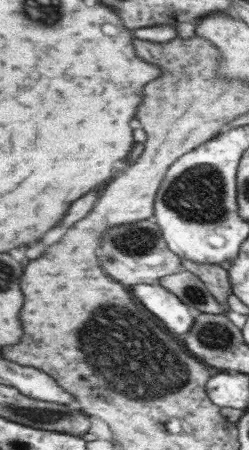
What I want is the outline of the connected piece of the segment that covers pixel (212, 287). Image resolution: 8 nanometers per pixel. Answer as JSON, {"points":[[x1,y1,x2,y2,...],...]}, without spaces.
{"points":[[181,260,183,270,187,270,194,274,205,284,205,287,211,296,223,306,227,306,227,296,231,294,231,287,228,281,227,271,218,264,197,264,187,260]]}

